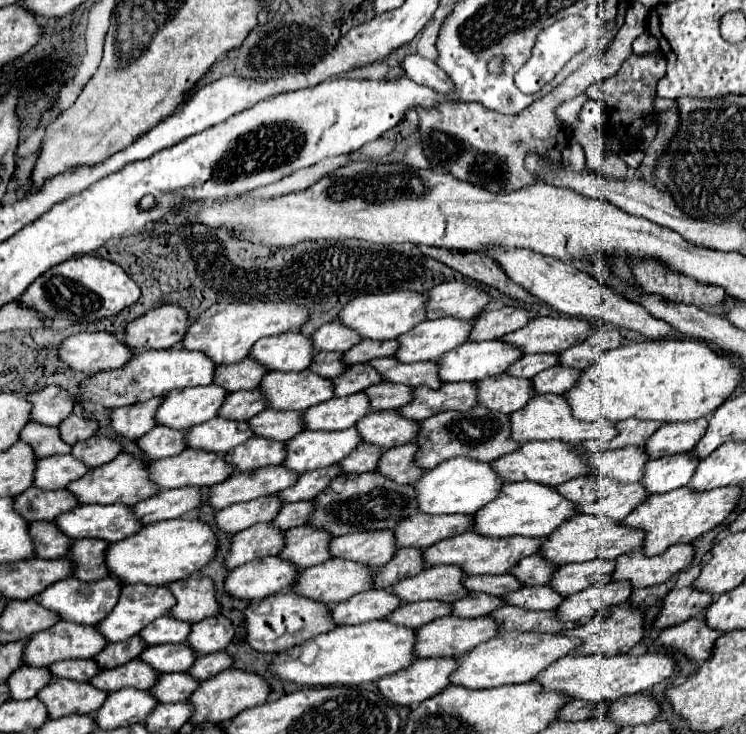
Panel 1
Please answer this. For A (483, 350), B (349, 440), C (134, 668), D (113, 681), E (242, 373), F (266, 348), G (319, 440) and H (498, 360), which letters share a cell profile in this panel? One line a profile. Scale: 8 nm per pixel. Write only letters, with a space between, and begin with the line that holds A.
A H
B G
C D
E
F

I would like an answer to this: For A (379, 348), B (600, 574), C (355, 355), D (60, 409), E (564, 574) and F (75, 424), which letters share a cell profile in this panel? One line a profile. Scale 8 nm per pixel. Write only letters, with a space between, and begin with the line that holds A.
A C
B E
D
F

